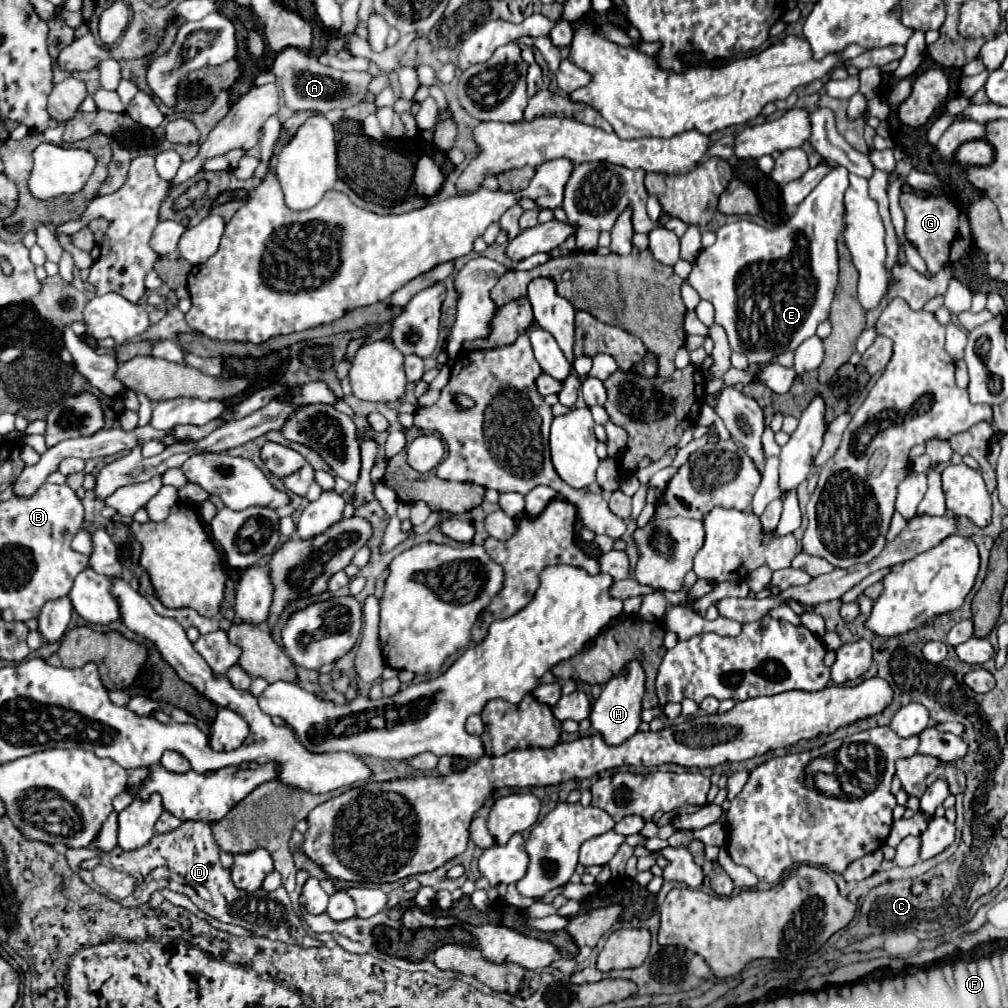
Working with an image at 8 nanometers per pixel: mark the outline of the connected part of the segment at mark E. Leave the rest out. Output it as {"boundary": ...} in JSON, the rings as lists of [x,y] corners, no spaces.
{"boundary":[[[839,166],[817,184],[803,204],[799,204],[797,212],[787,224],[781,224],[773,230],[751,220],[725,224],[717,230],[717,242],[709,248],[703,248],[693,262],[689,284],[703,300],[709,300],[715,306],[715,322],[725,328],[731,350],[745,354],[749,364],[769,364],[781,348],[797,348],[805,338],[815,334],[815,328],[823,320],[827,320],[833,290],[837,286],[837,238],[843,230],[845,190],[847,170]]]}

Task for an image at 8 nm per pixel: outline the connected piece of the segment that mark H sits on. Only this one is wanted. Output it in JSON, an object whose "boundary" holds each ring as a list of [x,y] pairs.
{"boundary":[[[631,660],[623,666],[619,674],[615,674],[605,686],[601,696],[597,698],[593,710],[591,710],[591,724],[595,730],[599,730],[607,744],[619,746],[629,736],[633,736],[641,724],[641,700],[645,694],[645,672],[639,660]]]}

